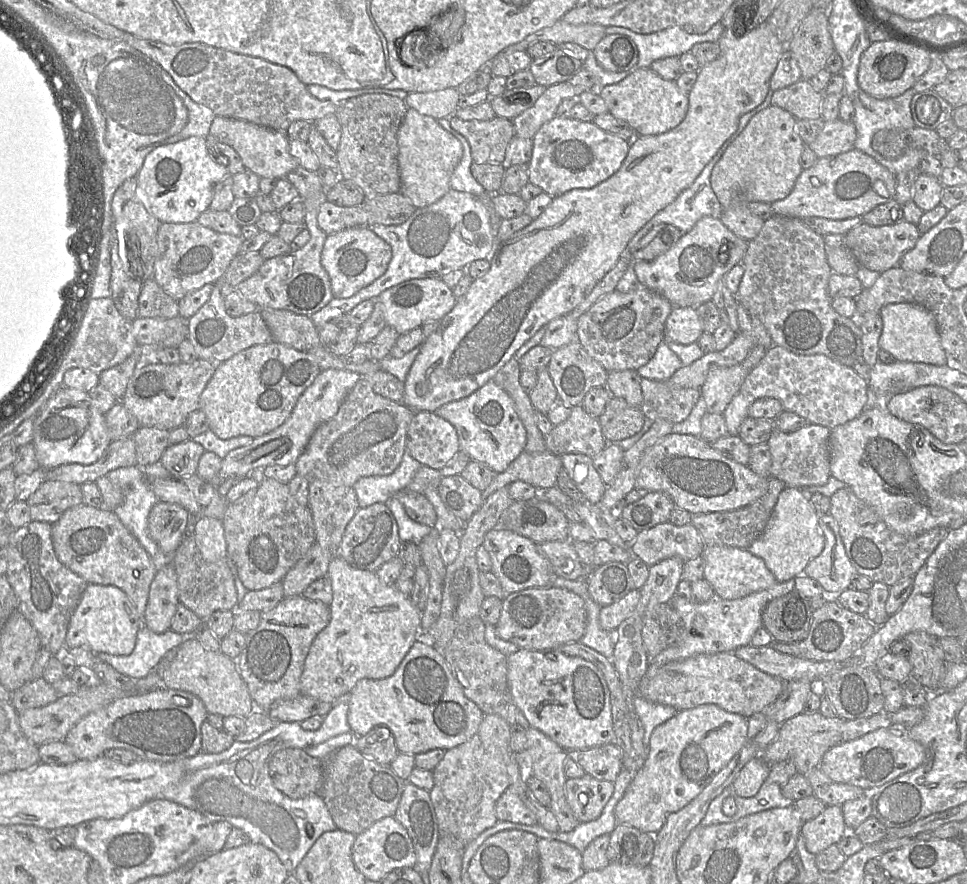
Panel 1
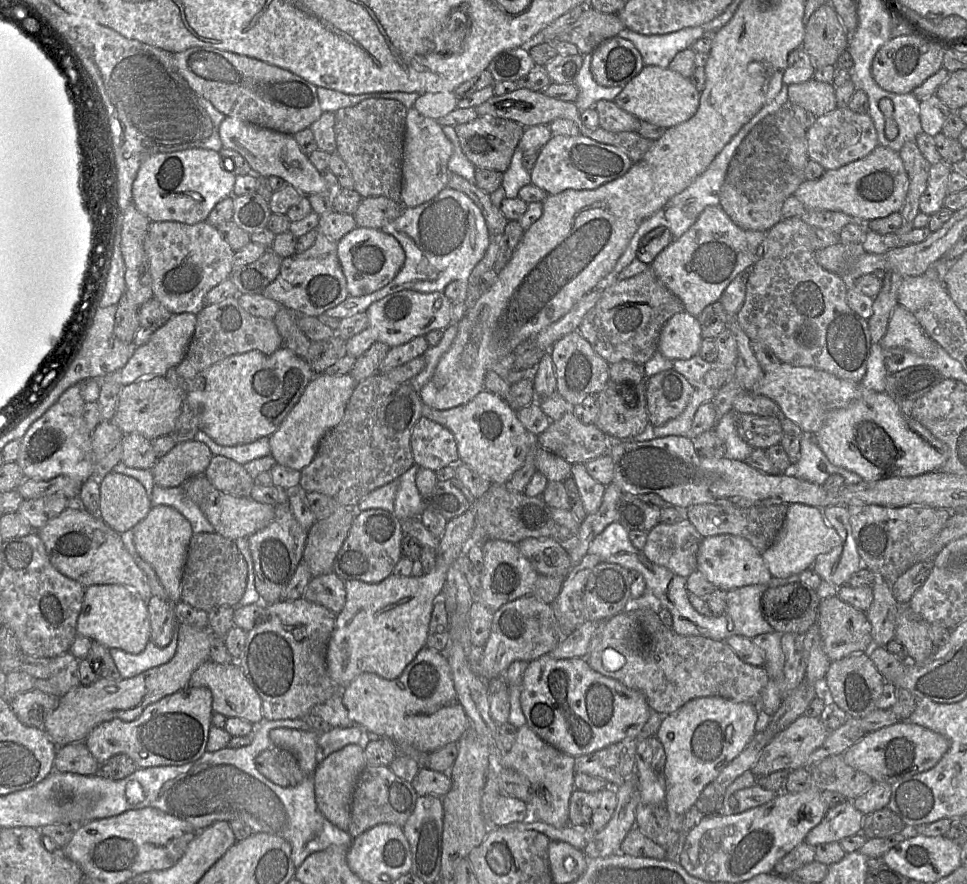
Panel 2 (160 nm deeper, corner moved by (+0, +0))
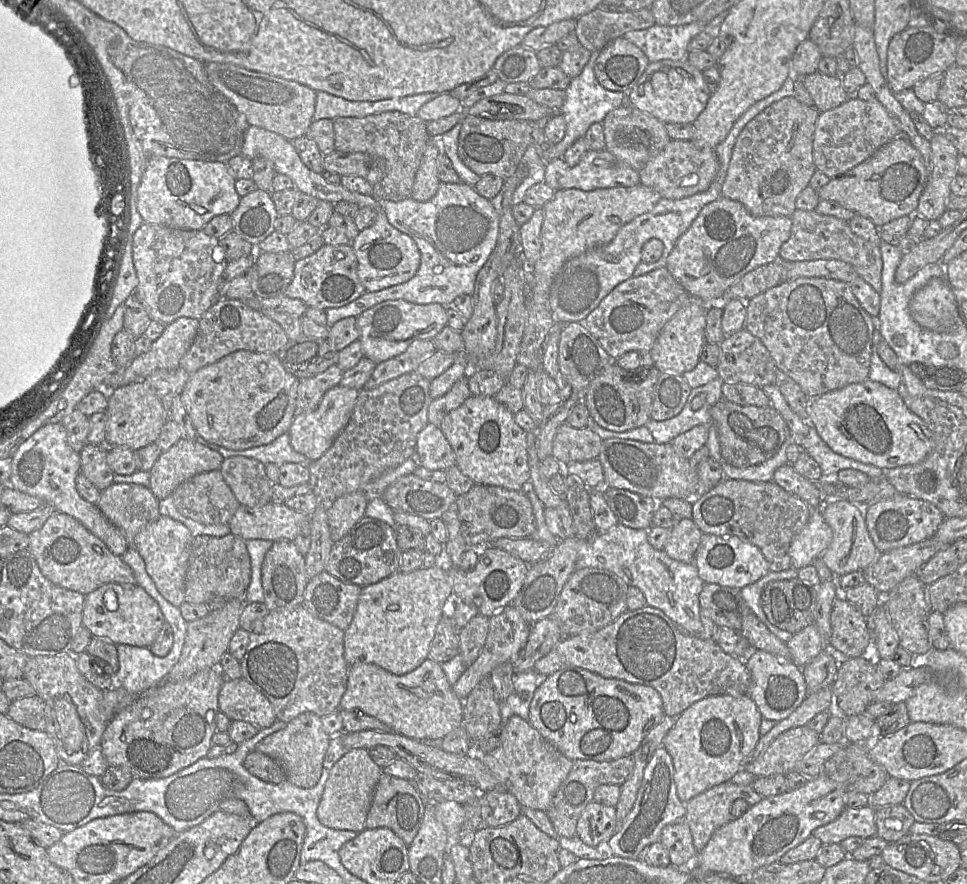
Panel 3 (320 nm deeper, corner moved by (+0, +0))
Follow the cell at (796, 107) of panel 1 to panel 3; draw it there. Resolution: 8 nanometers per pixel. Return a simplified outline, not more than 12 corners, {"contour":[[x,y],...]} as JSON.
{"contour":[[817,71],[802,78],[820,113],[849,99],[842,76]]}

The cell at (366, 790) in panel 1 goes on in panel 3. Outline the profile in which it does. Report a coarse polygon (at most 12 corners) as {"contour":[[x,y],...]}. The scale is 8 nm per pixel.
{"contour":[[383,771],[366,828],[390,828],[409,846],[426,802],[413,781]]}

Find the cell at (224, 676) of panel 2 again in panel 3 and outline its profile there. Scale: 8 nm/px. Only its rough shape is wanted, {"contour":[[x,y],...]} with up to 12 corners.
{"contour":[[243,677],[224,681],[219,711],[260,729],[277,720],[269,699]]}

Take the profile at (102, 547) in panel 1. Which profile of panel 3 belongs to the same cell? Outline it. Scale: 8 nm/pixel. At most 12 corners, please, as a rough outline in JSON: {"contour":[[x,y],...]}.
{"contour":[[55,512],[29,535],[40,571],[84,596],[133,570],[78,520]]}

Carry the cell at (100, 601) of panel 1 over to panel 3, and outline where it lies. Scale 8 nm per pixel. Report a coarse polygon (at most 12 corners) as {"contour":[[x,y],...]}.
{"contour":[[139,585],[85,595],[93,637],[150,647],[164,615]]}

